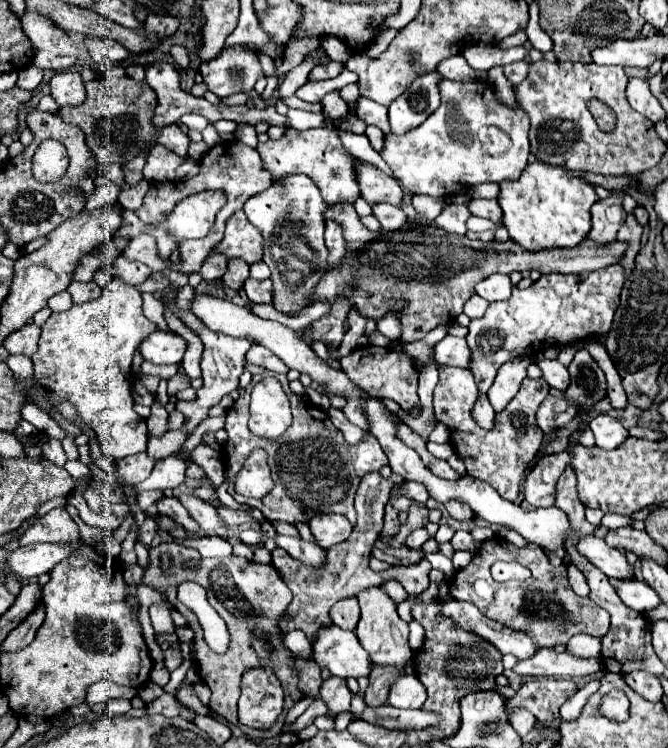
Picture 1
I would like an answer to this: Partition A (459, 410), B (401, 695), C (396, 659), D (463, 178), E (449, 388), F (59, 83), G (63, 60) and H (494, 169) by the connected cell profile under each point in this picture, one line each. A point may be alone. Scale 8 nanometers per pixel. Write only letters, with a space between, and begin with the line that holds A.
A E
B
C
D H
F
G

